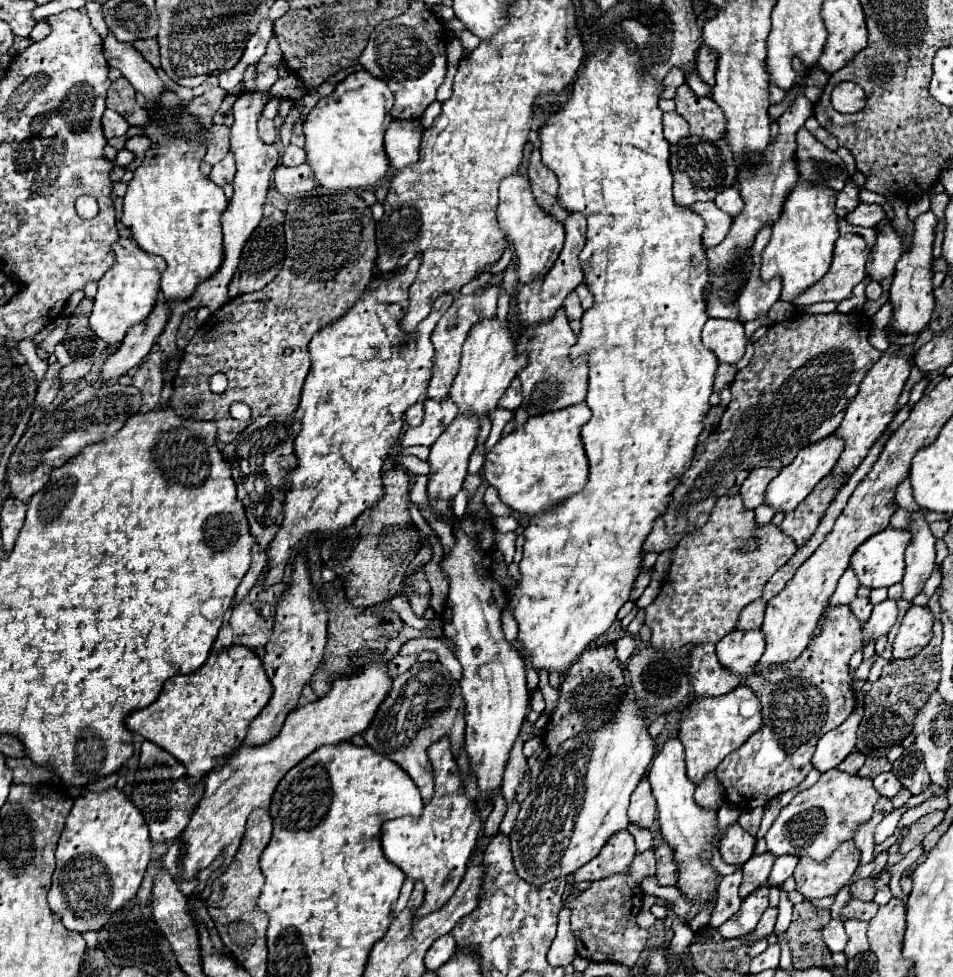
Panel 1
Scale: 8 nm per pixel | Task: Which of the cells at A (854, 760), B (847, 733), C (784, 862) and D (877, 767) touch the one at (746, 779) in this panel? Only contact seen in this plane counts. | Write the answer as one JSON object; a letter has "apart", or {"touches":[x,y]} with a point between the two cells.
{"A":"apart","B":{"touches":[827,732]},"C":"apart","D":"apart"}

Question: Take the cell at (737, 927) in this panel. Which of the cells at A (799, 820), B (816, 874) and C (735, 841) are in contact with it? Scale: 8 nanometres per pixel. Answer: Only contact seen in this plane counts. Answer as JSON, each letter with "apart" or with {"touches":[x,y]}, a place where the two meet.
{"A":"apart","B":"apart","C":"apart"}

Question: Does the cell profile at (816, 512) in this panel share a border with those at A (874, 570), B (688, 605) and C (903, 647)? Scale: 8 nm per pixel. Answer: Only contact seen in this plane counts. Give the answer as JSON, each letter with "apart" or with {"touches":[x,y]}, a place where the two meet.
{"A":"apart","B":{"touches":[788,536]},"C":"apart"}

